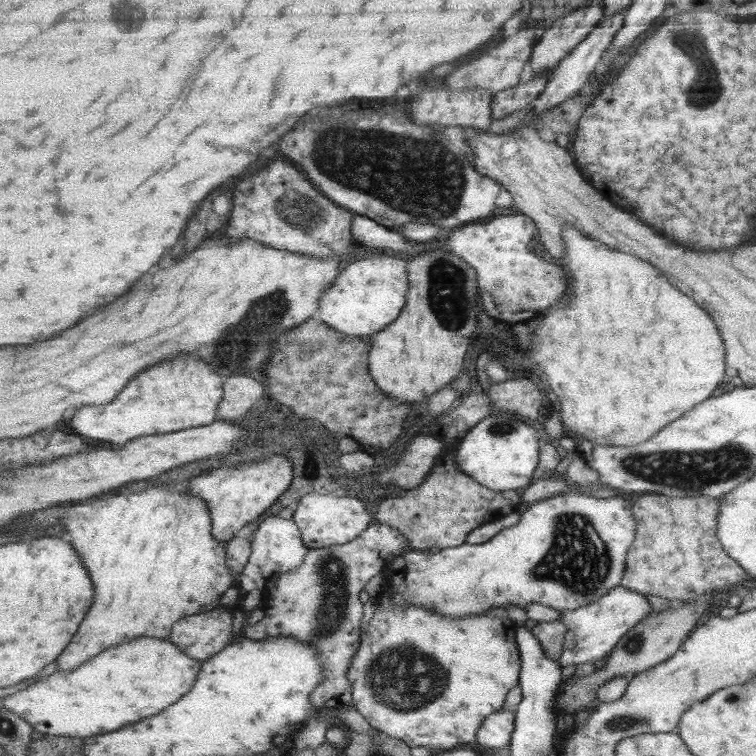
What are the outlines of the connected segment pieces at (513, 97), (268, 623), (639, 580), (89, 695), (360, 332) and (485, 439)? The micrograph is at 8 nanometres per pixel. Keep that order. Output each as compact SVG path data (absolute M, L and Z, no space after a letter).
M551 69L544 74L535 74L526 83L517 83L509 89L495 93L490 104L490 117L499 120L514 110L530 106L545 88L550 72Z
M379 523L372 525L357 539L343 545L323 549L311 549L306 562L293 573L285 573L267 591L264 617L254 625L245 625L245 637L253 640L267 640L273 637L295 637L299 642L320 652L320 661L324 666L324 679L312 694L315 708L339 708L353 706L353 685L348 672L362 641L361 620L363 620L363 602L359 594L365 590L365 584L378 574L383 575L389 562L408 550L407 538L393 531L390 525Z
M641 494L641 498L631 506L635 518L635 540L627 552L625 572L619 586L640 595L683 603L691 602L706 592L722 592L728 585L736 585L748 578L741 567L723 552L715 536L717 506L717 499L703 495L677 498Z
M137 636L126 640L119 647L103 651L103 656L97 656L95 660L83 664L83 668L77 668L75 672L55 672L49 678L43 677L22 691L7 695L2 701L2 706L26 720L34 730L44 736L70 736L81 741L97 734L113 732L115 728L118 731L127 724L161 714L165 708L179 702L191 692L201 671L202 662L183 653L169 639Z
M374 252L370 258L350 263L324 292L318 310L319 320L339 328L349 336L371 336L385 330L403 313L410 292L408 260L387 252Z
M503 414L502 417L493 418L492 415L481 419L467 431L467 436L458 444L456 456L459 468L467 473L473 480L478 481L485 488L495 491L522 490L531 482L531 474L538 463L538 444L533 422L524 422L525 418L515 419L513 414Z

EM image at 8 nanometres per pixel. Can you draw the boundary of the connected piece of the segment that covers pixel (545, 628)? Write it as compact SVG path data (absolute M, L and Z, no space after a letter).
M560 620L537 621L528 631L534 636L534 640L541 652L543 652L544 657L559 660L566 631L564 624Z

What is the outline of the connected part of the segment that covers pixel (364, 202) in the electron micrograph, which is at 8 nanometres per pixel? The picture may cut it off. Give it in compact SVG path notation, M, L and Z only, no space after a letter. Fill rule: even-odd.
M375 102L375 106L347 112L341 112L341 108L317 108L299 122L299 128L295 128L291 136L285 136L281 150L285 157L293 158L291 162L301 168L325 196L343 208L388 227L420 222L441 228L457 228L485 218L495 208L493 202L499 192L499 183L495 184L489 176L481 176L473 170L467 156L447 140L441 128L421 126L412 120L412 115L407 116L403 109L391 104Z

